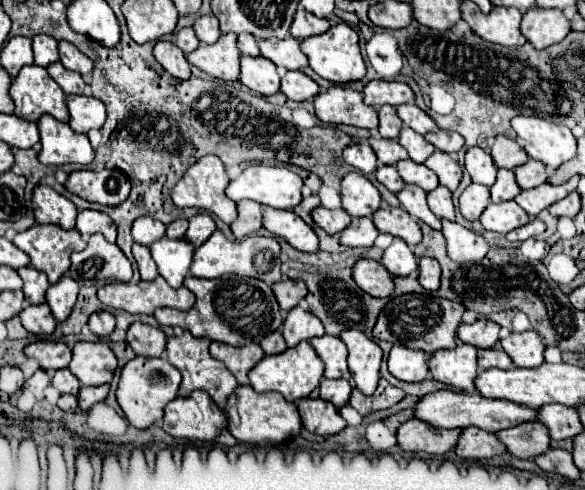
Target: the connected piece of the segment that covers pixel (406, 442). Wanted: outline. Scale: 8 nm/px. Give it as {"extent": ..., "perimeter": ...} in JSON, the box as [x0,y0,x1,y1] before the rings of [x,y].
{"extent":[397,420,461,454],"perimeter":[[[409,420],[401,424],[397,432],[397,442],[405,452],[429,452],[429,454],[447,454],[457,446],[461,430],[437,430],[423,420]]]}

